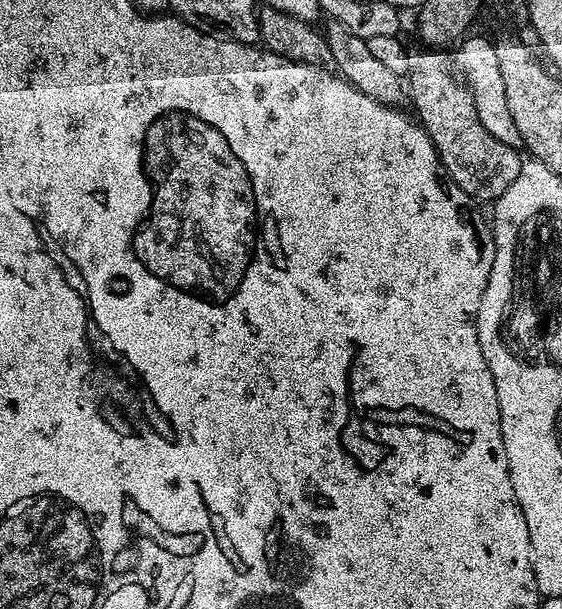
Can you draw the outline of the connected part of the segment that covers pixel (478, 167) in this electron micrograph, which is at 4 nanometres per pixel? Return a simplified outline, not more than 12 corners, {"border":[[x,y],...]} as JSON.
{"border":[[445,52],[408,53],[408,93],[446,176],[493,203],[518,149],[480,123]]}

